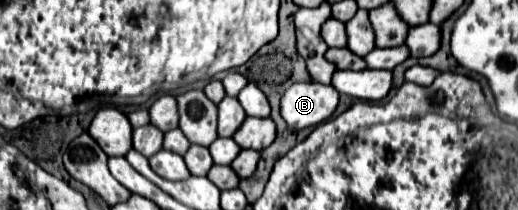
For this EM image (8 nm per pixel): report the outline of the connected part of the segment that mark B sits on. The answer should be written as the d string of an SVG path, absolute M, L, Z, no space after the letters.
M318 82L292 84L282 100L280 114L290 128L310 128L332 116L338 106L338 92Z

